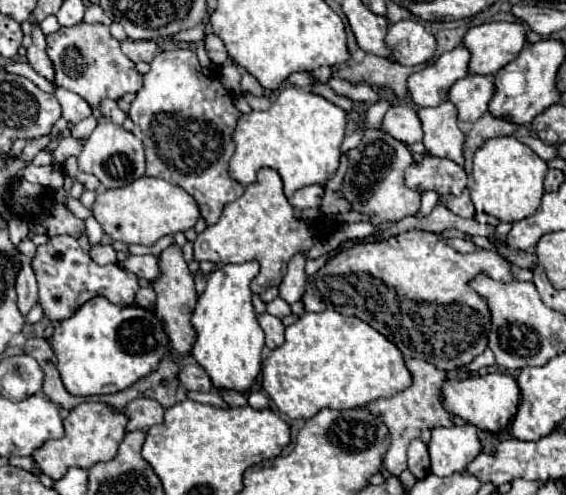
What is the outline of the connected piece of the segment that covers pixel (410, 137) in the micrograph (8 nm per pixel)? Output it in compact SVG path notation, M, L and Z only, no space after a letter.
M395 104L383 118L383 130L403 144L413 144L423 140L423 128L419 124L417 108L407 104Z

